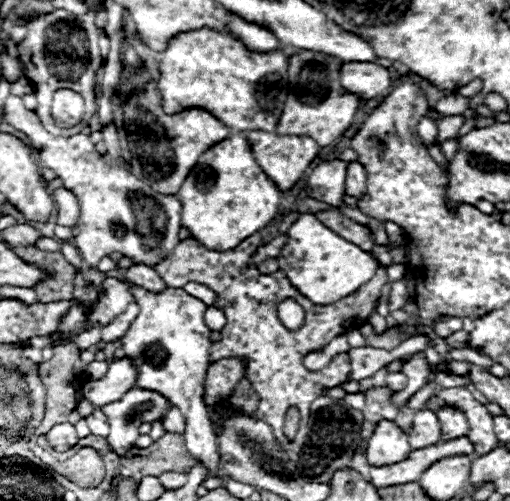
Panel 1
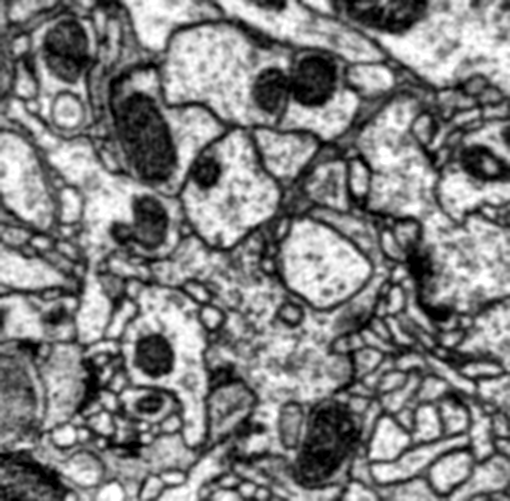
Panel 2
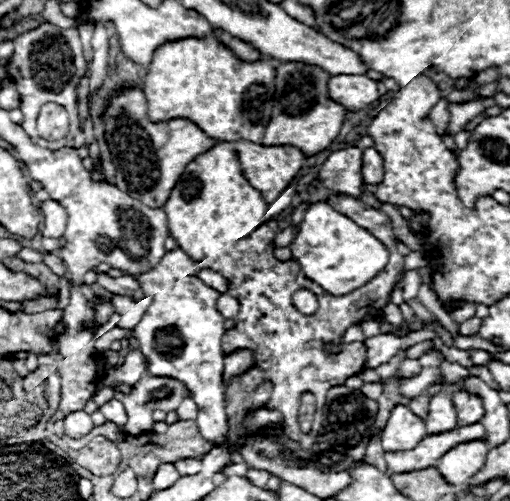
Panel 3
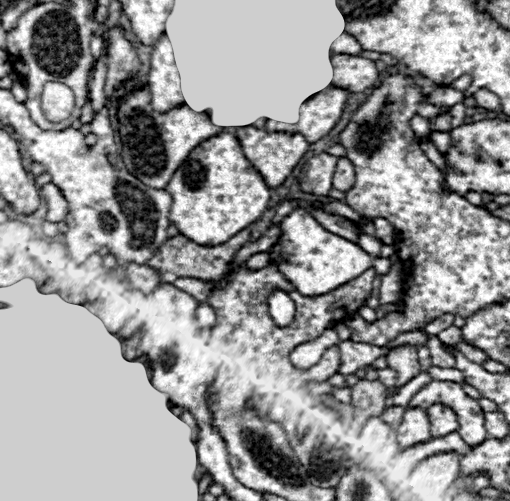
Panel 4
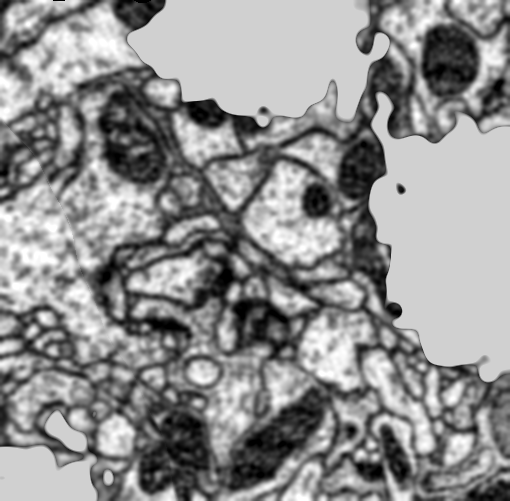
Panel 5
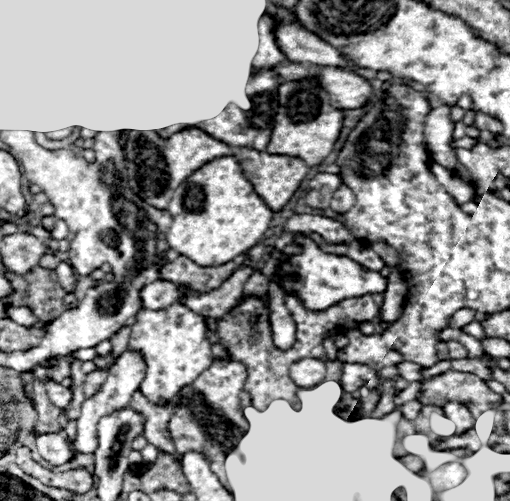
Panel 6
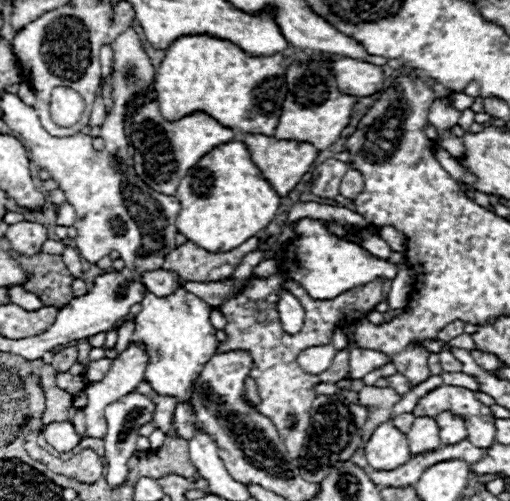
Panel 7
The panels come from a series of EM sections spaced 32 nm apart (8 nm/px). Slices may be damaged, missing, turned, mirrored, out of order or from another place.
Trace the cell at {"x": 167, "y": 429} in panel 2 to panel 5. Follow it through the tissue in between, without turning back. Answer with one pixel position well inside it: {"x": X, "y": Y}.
{"x": 298, "y": 423}

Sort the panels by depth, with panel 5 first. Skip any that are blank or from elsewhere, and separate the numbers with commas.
5, 6, 7, 4, 1, 3, 2

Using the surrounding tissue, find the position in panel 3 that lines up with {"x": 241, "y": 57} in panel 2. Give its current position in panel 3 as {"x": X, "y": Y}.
{"x": 226, "y": 69}

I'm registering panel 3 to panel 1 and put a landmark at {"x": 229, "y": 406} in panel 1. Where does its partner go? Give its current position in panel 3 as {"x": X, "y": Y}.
{"x": 244, "y": 394}

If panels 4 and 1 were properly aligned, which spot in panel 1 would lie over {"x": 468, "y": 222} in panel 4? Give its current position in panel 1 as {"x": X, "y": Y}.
{"x": 478, "y": 228}

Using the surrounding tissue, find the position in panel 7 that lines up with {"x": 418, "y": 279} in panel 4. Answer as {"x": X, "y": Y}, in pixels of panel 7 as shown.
{"x": 428, "y": 285}

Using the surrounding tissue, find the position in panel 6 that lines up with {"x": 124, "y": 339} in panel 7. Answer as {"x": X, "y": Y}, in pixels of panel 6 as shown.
{"x": 117, "y": 352}

